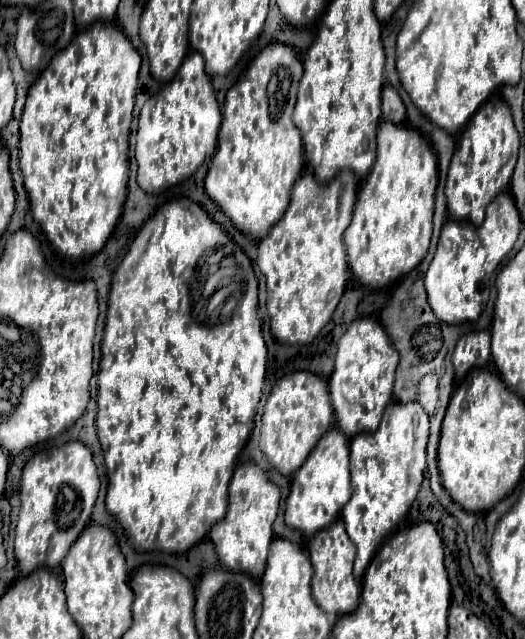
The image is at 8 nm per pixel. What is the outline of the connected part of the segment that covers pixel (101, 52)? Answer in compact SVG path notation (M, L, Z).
M94 24L86 32L76 34L72 44L68 48L64 48L64 52L58 52L52 58L52 64L48 64L48 68L32 84L32 88L26 96L24 112L20 118L20 170L24 176L24 186L30 196L32 216L46 232L46 238L52 242L55 252L61 254L62 257L82 258L82 256L92 256L98 250L102 250L102 246L106 244L108 236L112 234L112 230L120 218L120 212L122 212L122 206L126 200L126 184L128 184L128 136L130 136L132 108L134 108L134 96L136 96L136 84L138 84L138 70L140 70L140 56L134 50L134 46L130 44L130 40L122 34L122 30L116 28L114 24L106 24L106 26Z

